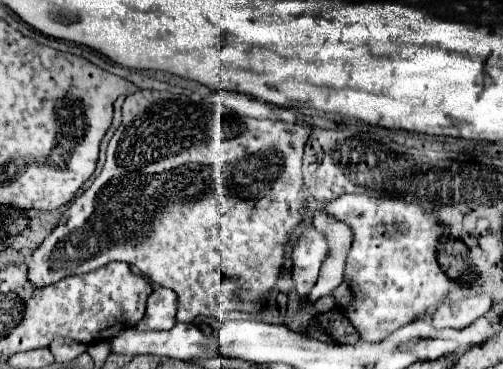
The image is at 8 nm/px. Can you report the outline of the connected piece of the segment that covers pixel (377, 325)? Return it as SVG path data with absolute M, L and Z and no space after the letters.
M367 194L339 196L325 202L321 212L329 212L329 216L337 216L337 220L345 220L345 224L353 228L353 248L349 248L349 260L345 260L343 284L333 292L333 296L337 298L337 308L355 326L361 340L385 340L385 336L393 334L403 324L417 320L429 306L439 304L441 298L453 288L453 280L447 278L435 258L435 250L445 236L441 234L443 224L431 212L395 198L375 198Z

